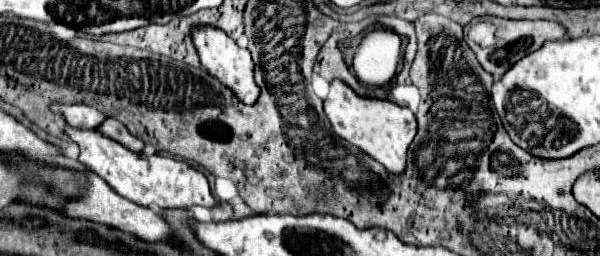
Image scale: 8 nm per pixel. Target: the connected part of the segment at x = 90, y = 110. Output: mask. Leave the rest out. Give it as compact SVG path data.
M85 104L61 106L61 116L65 118L67 124L73 124L77 128L99 128L99 124L107 120L101 110Z

